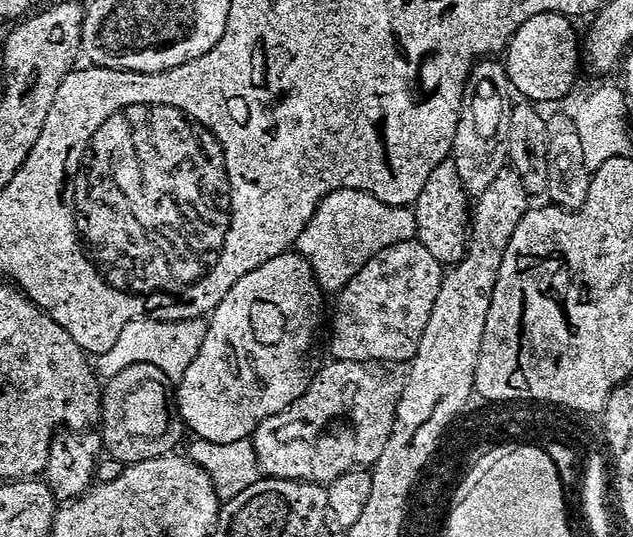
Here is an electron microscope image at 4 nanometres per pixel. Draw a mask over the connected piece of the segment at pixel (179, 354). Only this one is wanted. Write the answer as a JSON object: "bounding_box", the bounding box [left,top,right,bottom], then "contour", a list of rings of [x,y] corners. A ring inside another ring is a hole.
{"bounding_box":[94,316,208,383],"contour":[[[192,316],[185,321],[156,321],[152,317],[136,317],[122,327],[110,351],[95,354],[94,365],[101,374],[111,375],[122,371],[122,367],[130,367],[130,363],[154,363],[154,367],[161,369],[169,382],[176,383],[194,355],[198,355],[198,347],[202,347],[207,330],[208,323],[204,317]]]}

